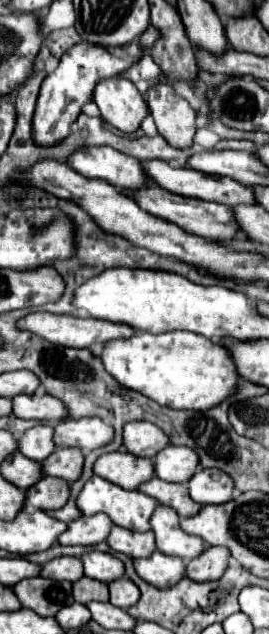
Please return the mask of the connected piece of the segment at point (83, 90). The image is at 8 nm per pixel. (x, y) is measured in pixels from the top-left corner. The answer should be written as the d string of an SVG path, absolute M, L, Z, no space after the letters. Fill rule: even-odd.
M79 43L71 47L59 61L57 69L45 77L35 115L33 115L33 127L31 127L31 137L35 137L37 145L57 145L63 141L67 133L71 133L71 125L75 117L81 115L81 109L85 103L93 99L95 85L103 79L117 77L125 69L129 69L135 61L141 57L141 47L139 43L131 43L125 47L99 47L91 43Z

